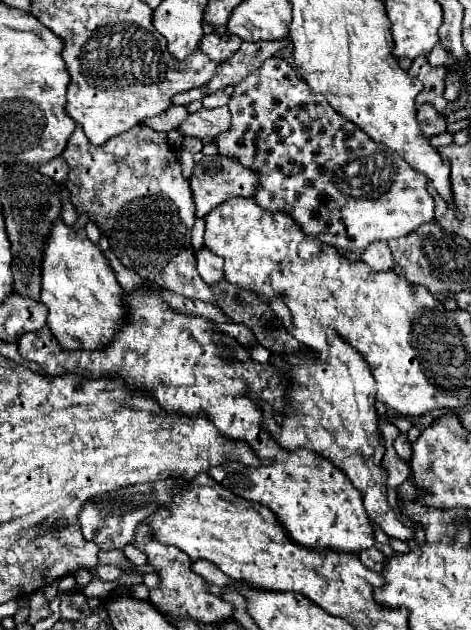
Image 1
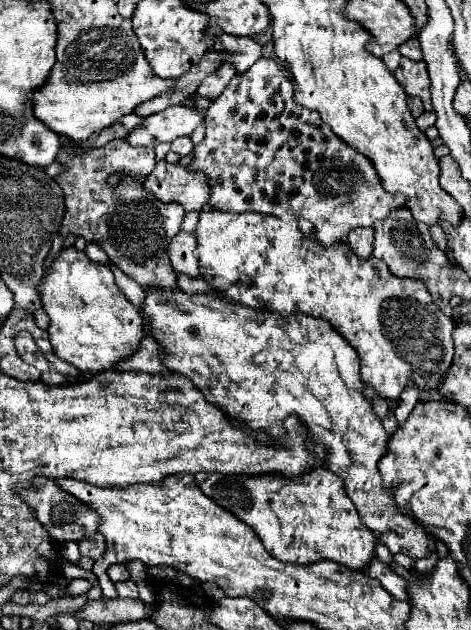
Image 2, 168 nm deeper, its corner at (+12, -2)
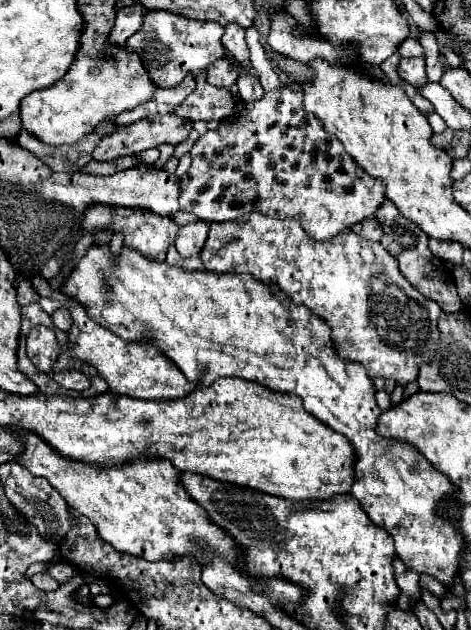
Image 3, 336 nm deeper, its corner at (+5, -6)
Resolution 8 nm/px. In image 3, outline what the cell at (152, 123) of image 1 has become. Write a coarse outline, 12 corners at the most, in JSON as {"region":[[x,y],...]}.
{"region":[[113,124],[83,136],[75,146],[49,146],[27,130],[17,144],[33,152],[53,172],[81,170],[91,162],[97,142]]}

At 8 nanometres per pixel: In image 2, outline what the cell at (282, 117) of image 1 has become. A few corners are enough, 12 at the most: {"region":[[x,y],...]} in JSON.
{"region":[[272,58],[206,110],[210,208],[324,246],[406,206]]}

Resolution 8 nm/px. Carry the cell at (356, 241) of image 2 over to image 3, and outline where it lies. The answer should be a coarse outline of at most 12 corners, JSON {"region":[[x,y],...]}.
{"region":[[367,218],[351,228],[367,240],[379,240],[383,228],[379,220]]}

